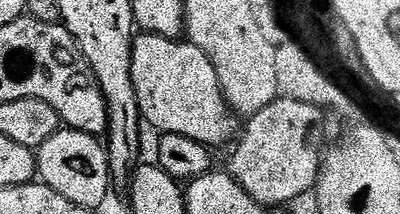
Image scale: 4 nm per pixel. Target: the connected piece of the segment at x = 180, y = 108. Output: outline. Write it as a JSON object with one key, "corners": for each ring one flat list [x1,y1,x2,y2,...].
{"corners":[[137,33,132,41,131,80,143,121,158,129,159,133,185,136,207,146,224,144,237,135,237,117,224,99,218,74,214,74,210,58,191,42]]}

